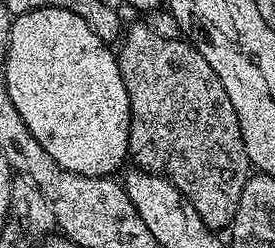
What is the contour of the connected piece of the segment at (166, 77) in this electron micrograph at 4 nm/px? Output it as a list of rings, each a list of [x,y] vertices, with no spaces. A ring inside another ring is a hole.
[[[141,20],[130,30],[128,27],[124,31],[120,46],[121,50],[116,51],[117,63],[131,104],[129,158],[132,165],[148,170],[150,174],[164,174],[170,182],[174,182],[179,192],[183,192],[187,200],[195,204],[199,216],[210,230],[221,232],[224,226],[225,229],[232,227],[240,189],[249,178],[251,163],[243,144],[243,132],[239,128],[235,104],[231,104],[231,96],[225,98],[227,88],[223,88],[223,80],[217,82],[219,76],[213,78],[215,68],[209,70],[211,64],[207,64],[203,55],[193,48],[192,42],[180,37],[167,39],[166,36],[159,36],[158,32]],[[197,66],[201,66],[201,70],[209,70],[209,82],[197,74]],[[213,90],[221,90],[221,102],[225,102],[229,110],[213,110],[213,114],[209,114],[209,110],[201,110],[201,106],[209,106],[209,102],[213,102],[213,98],[209,98]]]

